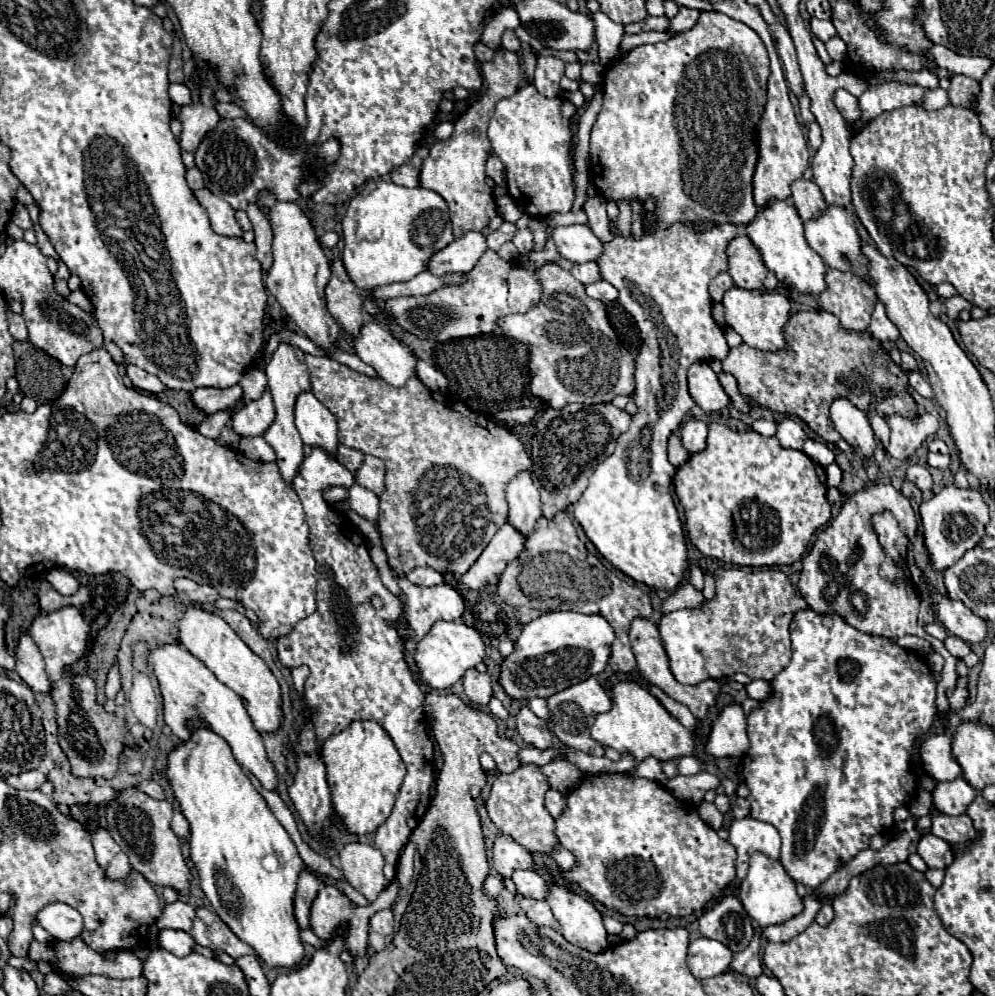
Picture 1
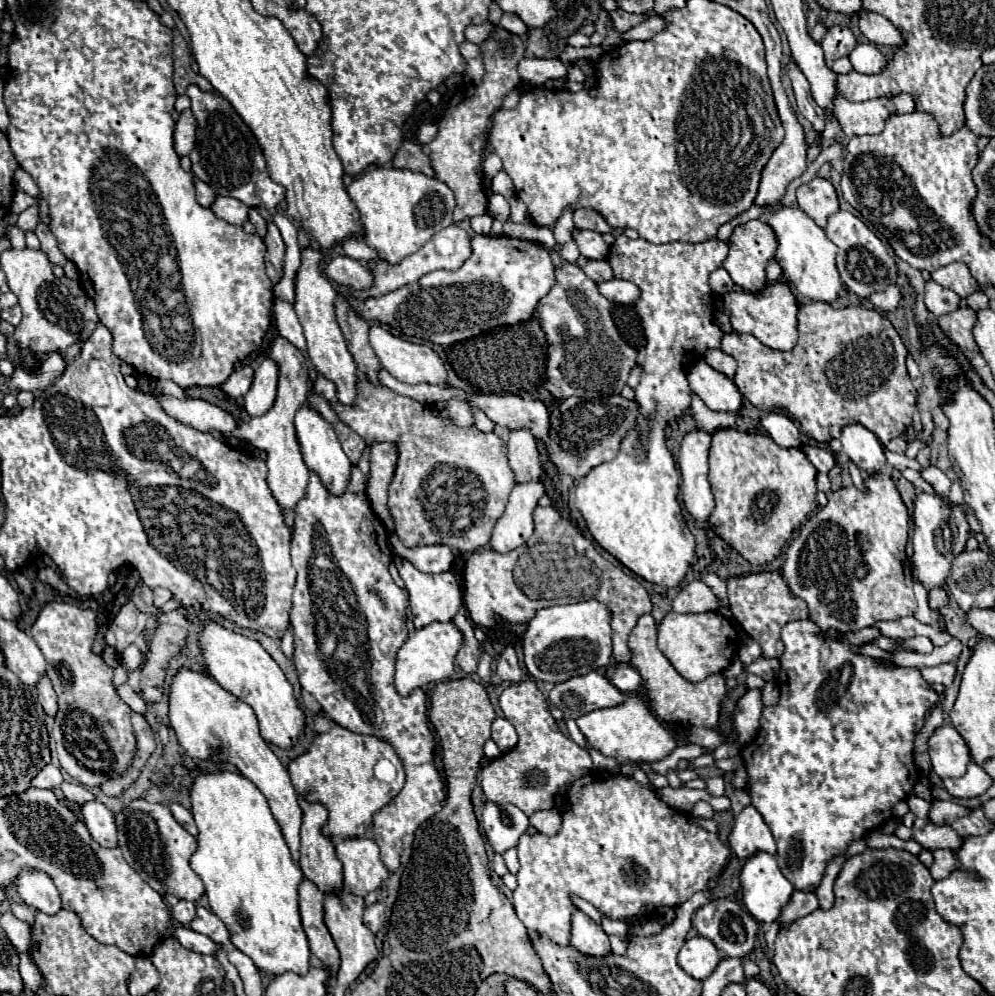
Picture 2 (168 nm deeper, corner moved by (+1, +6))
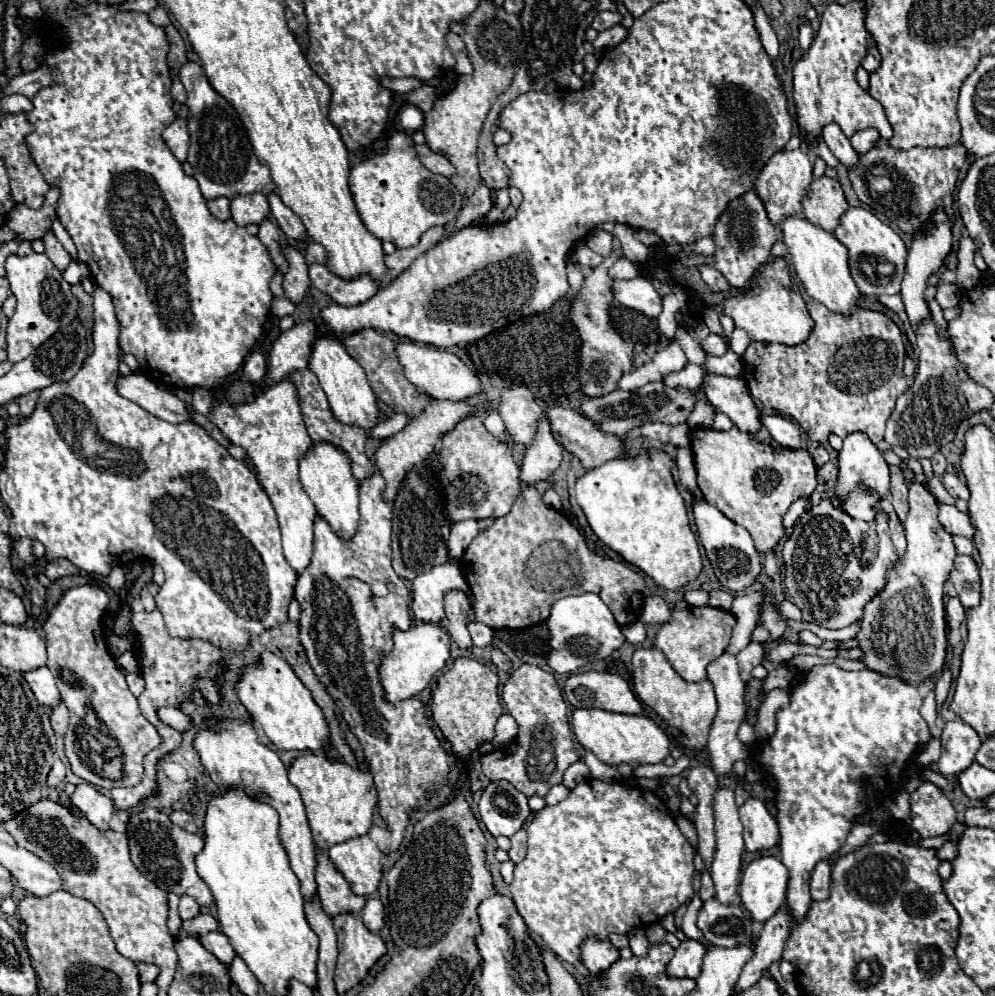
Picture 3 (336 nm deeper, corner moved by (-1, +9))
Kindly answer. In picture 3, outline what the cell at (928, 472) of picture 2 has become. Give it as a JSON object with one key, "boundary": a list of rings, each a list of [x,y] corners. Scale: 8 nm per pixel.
{"boundary":[[[945,473],[943,475],[943,485],[945,485],[945,489],[953,495],[953,497],[957,497],[957,499],[969,499],[969,489],[967,489],[967,485],[965,483],[961,483],[959,479],[957,479],[957,475],[951,475],[951,473]]]}

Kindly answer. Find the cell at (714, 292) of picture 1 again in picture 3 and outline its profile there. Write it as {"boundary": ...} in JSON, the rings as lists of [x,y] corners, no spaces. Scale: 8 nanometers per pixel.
{"boundary":[[[701,267],[699,269],[701,279],[705,281],[705,285],[713,291],[713,293],[727,293],[729,291],[729,283],[723,279],[723,275],[719,275],[713,267]]]}

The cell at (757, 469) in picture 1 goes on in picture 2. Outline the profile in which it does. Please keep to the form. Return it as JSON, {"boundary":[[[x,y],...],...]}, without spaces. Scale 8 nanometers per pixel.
{"boundary":[[[715,430],[709,450],[709,484],[715,496],[709,528],[749,564],[769,564],[783,552],[801,522],[817,510],[815,478],[817,468],[801,448],[779,448],[767,434]]]}

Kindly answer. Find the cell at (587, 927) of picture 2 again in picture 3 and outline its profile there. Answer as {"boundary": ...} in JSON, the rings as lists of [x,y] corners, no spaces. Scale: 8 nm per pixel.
{"boundary":[[[585,939],[581,949],[583,949],[583,965],[589,969],[593,977],[605,973],[619,959],[619,951],[609,941]]]}

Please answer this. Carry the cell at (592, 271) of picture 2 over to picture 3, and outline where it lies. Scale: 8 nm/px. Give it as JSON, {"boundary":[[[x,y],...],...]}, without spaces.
{"boundary":[[[621,257],[611,267],[609,275],[611,275],[611,279],[635,279],[635,277],[639,277],[639,265],[635,265],[633,261]]]}

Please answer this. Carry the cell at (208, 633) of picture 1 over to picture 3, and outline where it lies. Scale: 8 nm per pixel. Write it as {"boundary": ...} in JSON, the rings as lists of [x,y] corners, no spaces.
{"boundary":[[[263,653],[257,665],[247,665],[237,683],[237,695],[251,713],[253,721],[263,727],[277,749],[319,751],[329,743],[329,725],[321,707],[313,701],[311,691],[301,683],[301,679],[281,657],[273,653]]]}

